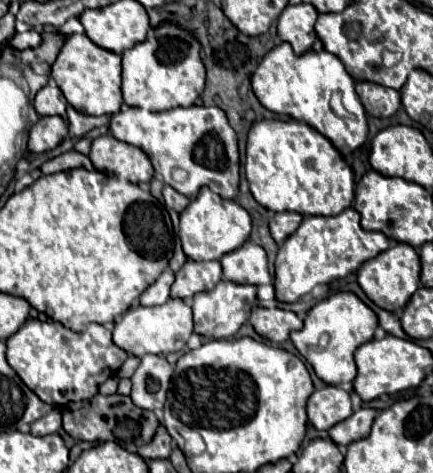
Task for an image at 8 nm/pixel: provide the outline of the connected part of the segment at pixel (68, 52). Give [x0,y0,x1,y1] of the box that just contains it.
[51,33,121,115]

